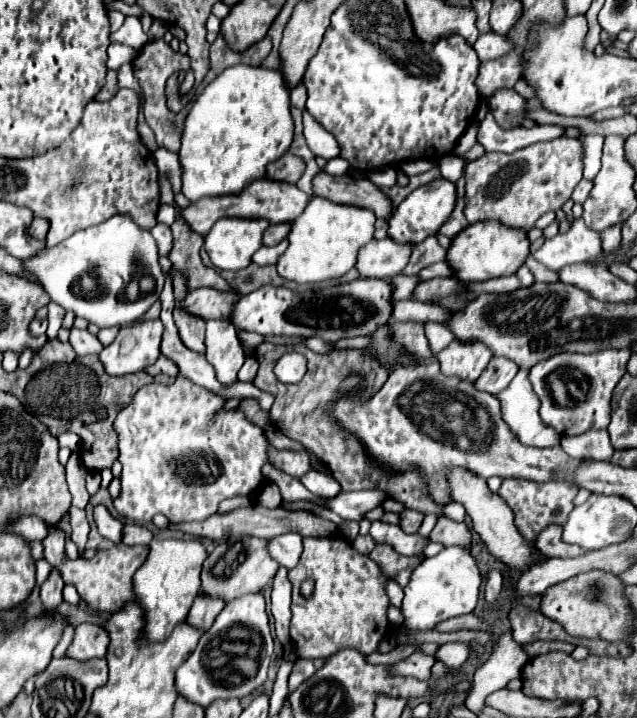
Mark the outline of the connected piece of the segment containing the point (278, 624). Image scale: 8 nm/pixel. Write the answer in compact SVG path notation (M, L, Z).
M280 568L274 576L274 586L272 586L272 616L274 616L274 628L276 636L282 642L282 646L290 644L290 592L292 586L286 576L286 568Z

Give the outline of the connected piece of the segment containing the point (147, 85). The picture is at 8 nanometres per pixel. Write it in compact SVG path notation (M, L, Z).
M156 40L156 42L148 42L142 52L138 54L138 58L134 60L134 74L140 80L142 92L144 92L144 116L148 126L154 130L156 134L156 142L158 146L176 152L180 146L180 134L182 134L182 126L184 126L184 118L190 109L184 109L180 114L172 114L166 106L166 96L164 96L164 86L170 74L178 72L178 70L188 70L190 64L189 57L182 56L180 52L172 52L172 48L164 42L164 40Z

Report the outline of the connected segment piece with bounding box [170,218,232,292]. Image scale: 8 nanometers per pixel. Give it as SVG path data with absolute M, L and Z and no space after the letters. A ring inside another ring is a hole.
M178 218L172 224L172 234L174 234L174 248L170 252L170 262L172 268L178 270L186 278L186 288L188 292L196 288L214 288L214 290L232 290L230 284L214 270L206 268L200 260L200 248L202 248L202 236L200 234L190 234Z

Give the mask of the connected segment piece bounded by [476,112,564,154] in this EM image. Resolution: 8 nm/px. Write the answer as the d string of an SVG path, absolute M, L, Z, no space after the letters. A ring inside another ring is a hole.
M490 112L478 126L478 142L484 146L486 152L516 152L536 142L546 142L560 138L564 132L562 126L534 126L534 128L500 128Z

